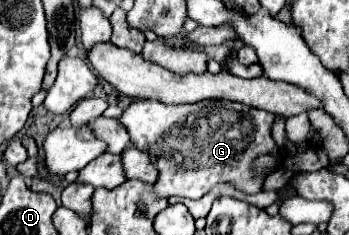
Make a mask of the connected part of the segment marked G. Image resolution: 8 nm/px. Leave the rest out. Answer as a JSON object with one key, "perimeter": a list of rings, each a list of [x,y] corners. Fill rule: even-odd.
{"perimeter":[[[138,100],[132,102],[118,120],[130,132],[132,146],[150,152],[160,170],[154,188],[158,196],[202,198],[218,182],[232,182],[246,194],[258,194],[272,170],[268,168],[256,174],[252,168],[254,160],[262,154],[282,156],[280,146],[272,138],[276,116],[240,102],[202,100],[196,104],[172,106],[158,100]]]}

